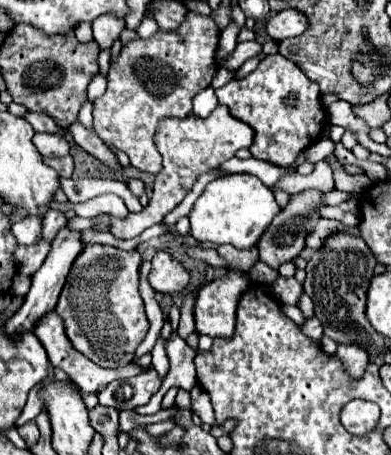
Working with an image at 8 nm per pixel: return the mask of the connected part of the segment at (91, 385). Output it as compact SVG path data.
M51 311L51 315L45 315L45 319L41 319L41 323L37 325L37 331L33 331L33 333L35 333L35 335L39 337L39 341L43 343L45 351L47 351L47 355L49 355L51 365L63 369L63 371L69 375L69 379L71 379L73 383L77 381L77 387L81 387L83 393L97 393L99 387L105 387L105 385L109 385L109 383L115 381L115 379L129 379L129 377L135 377L135 375L139 375L139 373L143 373L143 371L149 369L149 367L141 367L141 365L137 365L137 363L127 363L127 365L115 367L115 369L101 369L101 367L97 367L95 363L91 363L91 361L85 359L79 351L73 349L71 341L67 339L67 335L65 335L65 331L63 331L63 319L61 319L55 311Z

